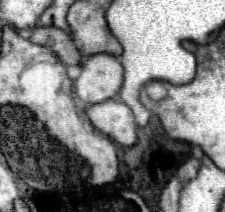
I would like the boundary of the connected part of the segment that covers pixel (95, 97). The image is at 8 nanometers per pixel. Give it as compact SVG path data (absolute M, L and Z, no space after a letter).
M90 56L82 66L82 74L74 82L74 92L88 104L104 102L120 92L122 78L124 68L116 56Z

